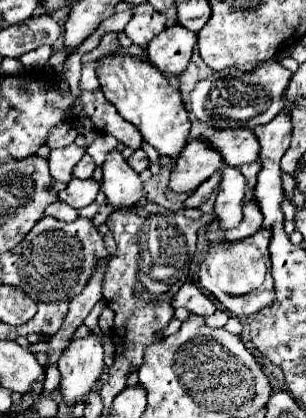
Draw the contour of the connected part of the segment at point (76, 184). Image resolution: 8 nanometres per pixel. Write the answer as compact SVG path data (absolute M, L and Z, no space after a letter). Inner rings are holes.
M72 178L68 182L68 186L58 192L58 198L62 202L70 204L72 208L80 210L80 208L84 208L84 206L88 206L88 204L94 202L98 190L100 190L100 184L96 180L92 180L92 178L88 178L88 180Z

